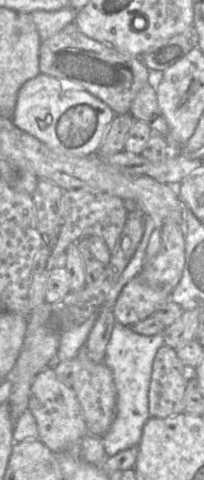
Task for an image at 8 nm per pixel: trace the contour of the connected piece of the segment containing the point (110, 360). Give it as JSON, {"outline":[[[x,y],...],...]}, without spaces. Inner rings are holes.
{"outline":[[[117,322],[113,326],[104,358],[104,363],[112,372],[117,394],[115,419],[103,436],[103,445],[109,457],[138,446],[140,442],[143,427],[150,418],[148,392],[153,361],[158,349],[164,344],[162,333],[145,336]]]}

